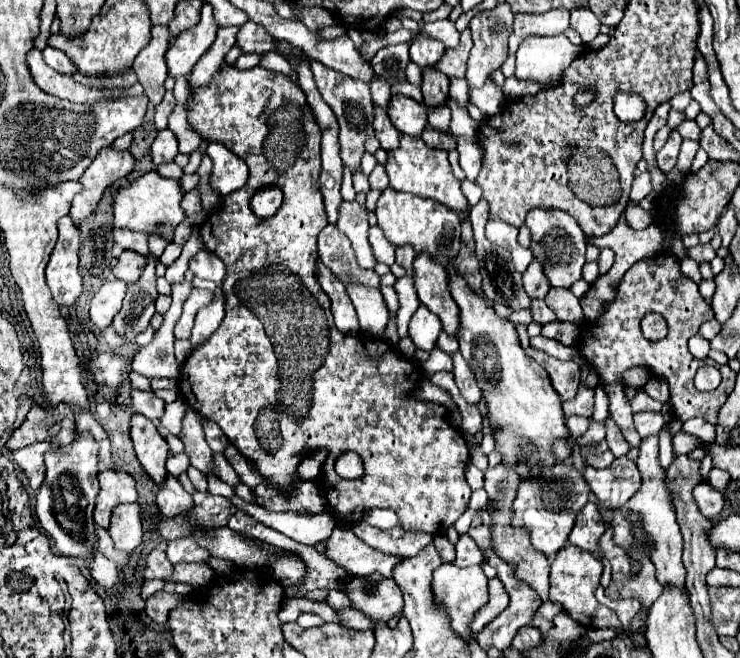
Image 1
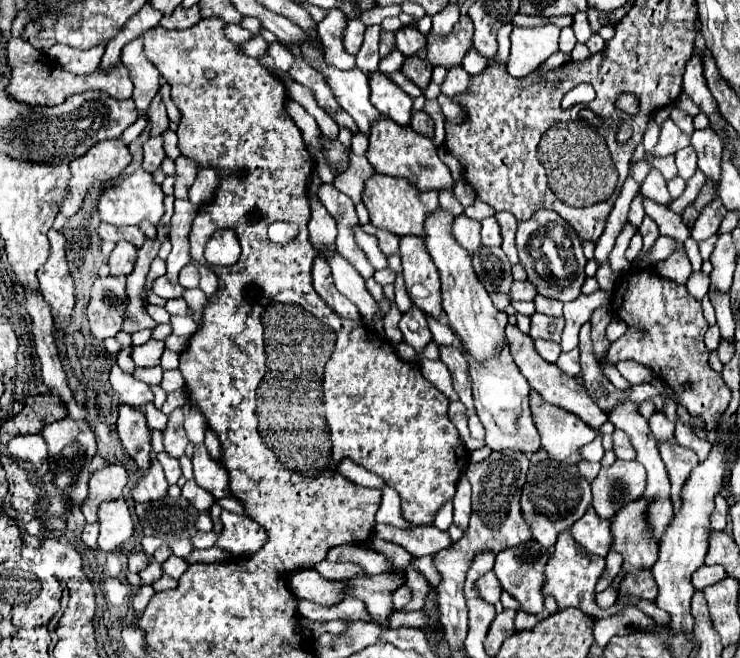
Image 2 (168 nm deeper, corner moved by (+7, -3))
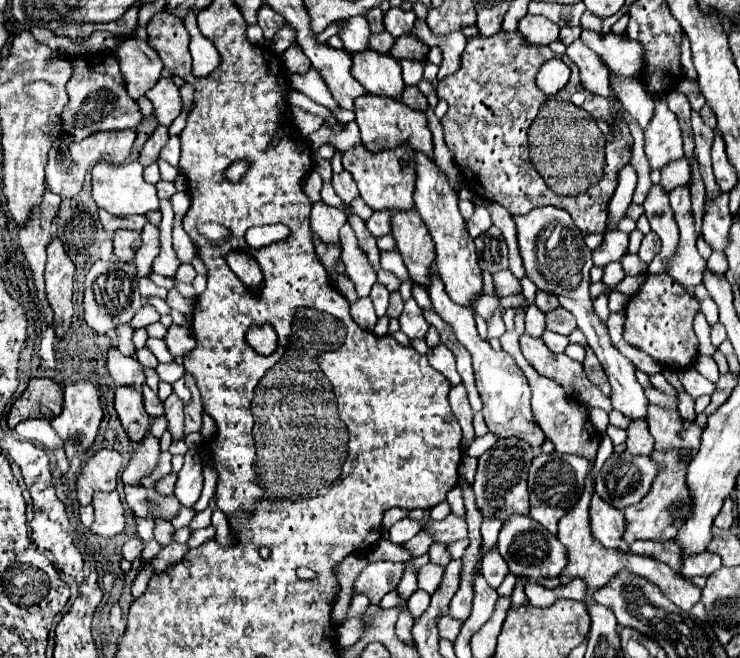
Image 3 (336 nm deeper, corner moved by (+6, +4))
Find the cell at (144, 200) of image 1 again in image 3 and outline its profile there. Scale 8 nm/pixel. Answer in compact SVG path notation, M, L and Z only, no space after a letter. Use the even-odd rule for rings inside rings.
M99 162L93 168L93 198L99 208L103 208L115 216L147 214L151 210L159 210L157 188L143 180L143 166L139 162L121 164L121 166Z

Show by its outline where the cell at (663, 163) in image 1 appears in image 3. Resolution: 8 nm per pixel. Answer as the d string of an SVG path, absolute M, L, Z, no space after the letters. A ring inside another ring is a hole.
M683 158L679 160L671 160L663 170L661 170L661 186L671 192L673 188L681 186L681 184L687 184L689 182L689 162Z

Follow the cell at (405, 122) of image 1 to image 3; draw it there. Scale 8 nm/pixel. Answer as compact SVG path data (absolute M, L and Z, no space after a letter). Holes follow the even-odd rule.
M373 50L353 54L353 76L373 96L387 96L399 100L401 90L405 88L399 62Z

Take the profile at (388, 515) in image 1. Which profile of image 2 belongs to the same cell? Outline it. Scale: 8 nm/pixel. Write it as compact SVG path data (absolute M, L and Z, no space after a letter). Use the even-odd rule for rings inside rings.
M386 487L384 489L384 497L382 497L382 505L378 509L378 515L376 515L376 521L378 523L388 523L388 525L394 525L394 527L402 527L402 529L408 529L410 523L406 519L402 519L402 513L400 513L400 497L394 495L396 491Z

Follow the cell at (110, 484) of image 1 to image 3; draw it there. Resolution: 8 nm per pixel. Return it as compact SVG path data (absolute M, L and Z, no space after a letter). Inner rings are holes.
M99 450L91 456L77 478L77 498L81 506L91 504L95 490L111 492L117 486L117 476L123 470L123 458L115 450Z

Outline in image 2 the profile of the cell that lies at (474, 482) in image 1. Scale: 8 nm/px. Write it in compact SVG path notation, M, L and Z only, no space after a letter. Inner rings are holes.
M528 541L524 545L514 547L514 551L500 551L500 559L496 559L494 573L500 579L500 585L504 591L508 591L514 599L520 601L522 609L532 611L534 615L540 615L544 611L544 567L548 561L548 551L538 541Z

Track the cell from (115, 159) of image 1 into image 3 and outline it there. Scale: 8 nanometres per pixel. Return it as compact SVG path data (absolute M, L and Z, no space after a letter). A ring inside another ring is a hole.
M111 130L111 132L95 132L89 138L69 144L67 148L57 146L49 154L49 164L47 164L47 188L53 194L59 194L61 198L75 198L81 188L83 188L83 178L85 174L99 162L109 162L109 164L123 164L131 152L135 140L135 130Z

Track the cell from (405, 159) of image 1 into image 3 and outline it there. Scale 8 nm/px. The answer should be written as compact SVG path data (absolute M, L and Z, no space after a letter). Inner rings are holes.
M371 94L359 96L355 100L355 122L361 130L363 146L373 154L389 148L397 148L397 146L407 146L415 152L423 152L425 156L431 156L433 160L433 140L427 128L425 114L411 110L409 106L401 104L401 100L391 100L383 96L371 96Z

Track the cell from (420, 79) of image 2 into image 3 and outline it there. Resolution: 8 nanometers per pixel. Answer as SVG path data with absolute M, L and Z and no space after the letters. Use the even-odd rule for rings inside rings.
M407 34L407 36L401 36L401 38L395 40L395 44L393 44L389 54L395 60L419 60L419 62L425 62L427 52L429 52L429 46L425 46L413 34Z

